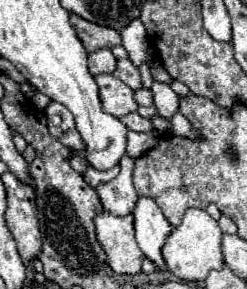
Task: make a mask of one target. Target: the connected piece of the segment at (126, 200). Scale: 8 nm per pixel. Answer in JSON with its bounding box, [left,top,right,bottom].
[95,155,139,217]

